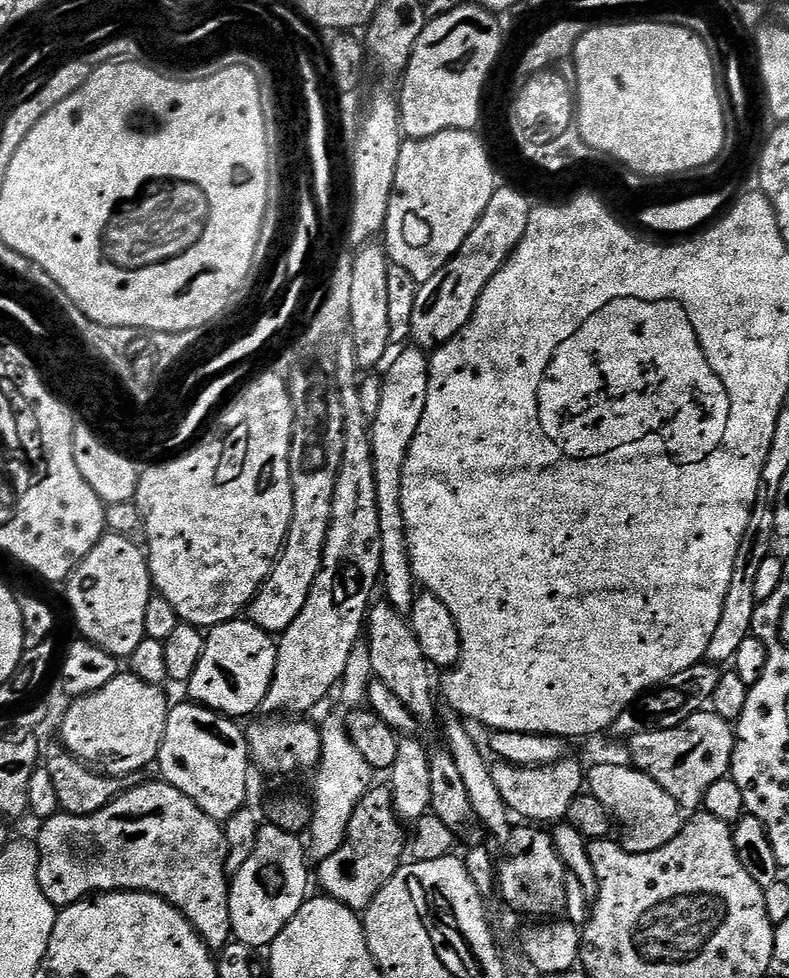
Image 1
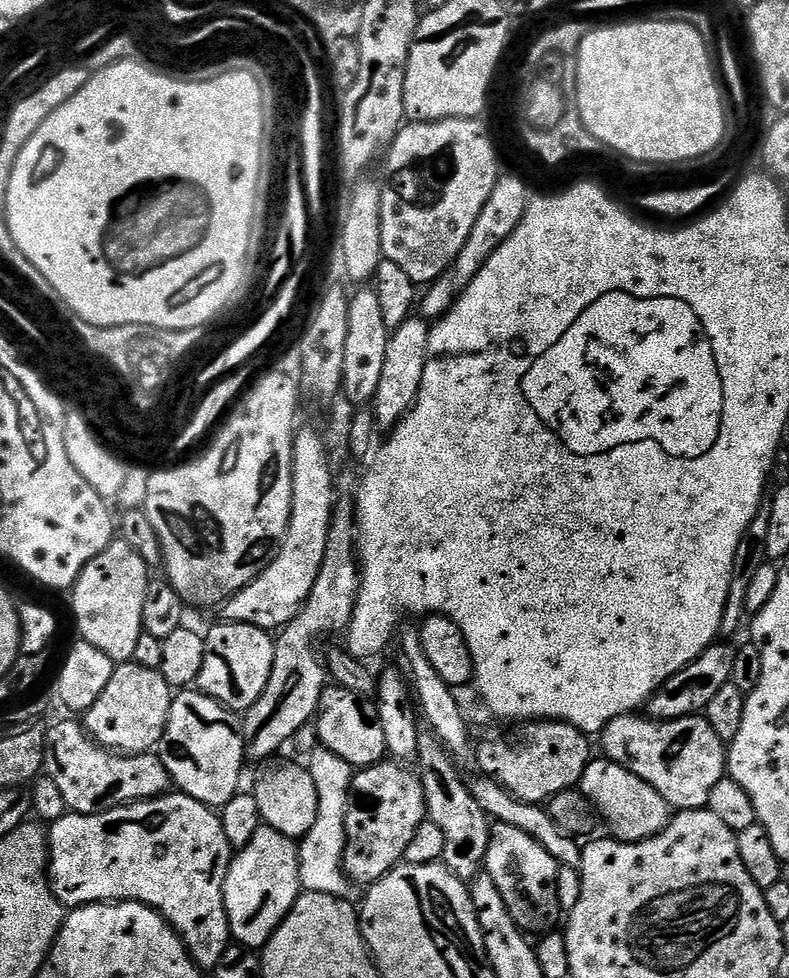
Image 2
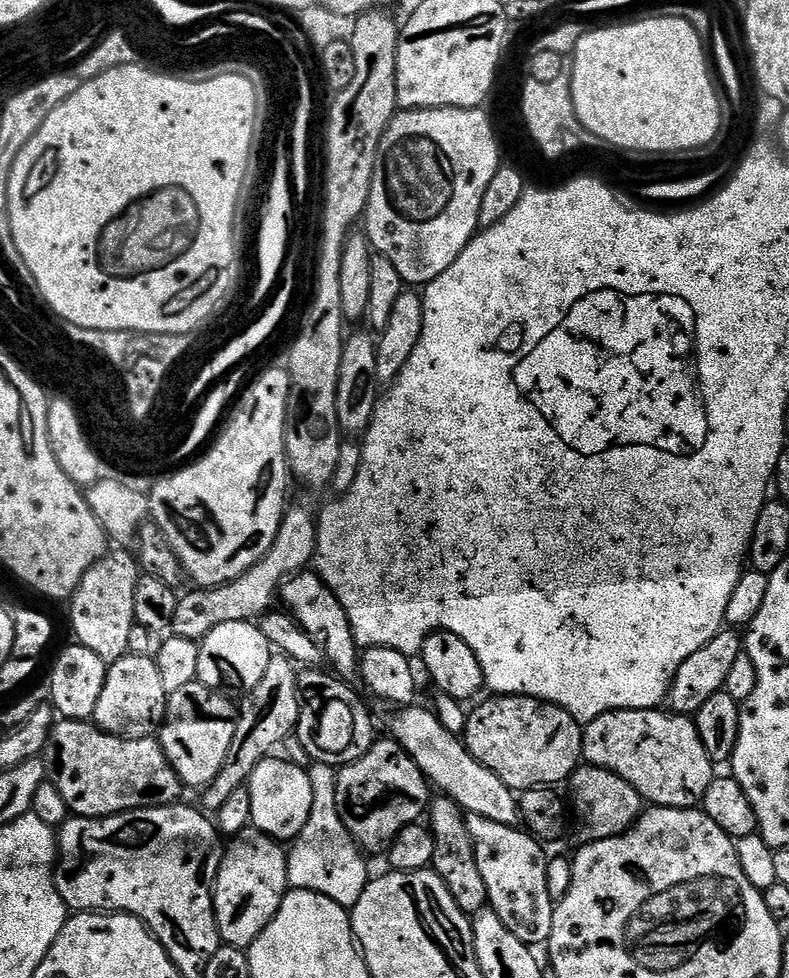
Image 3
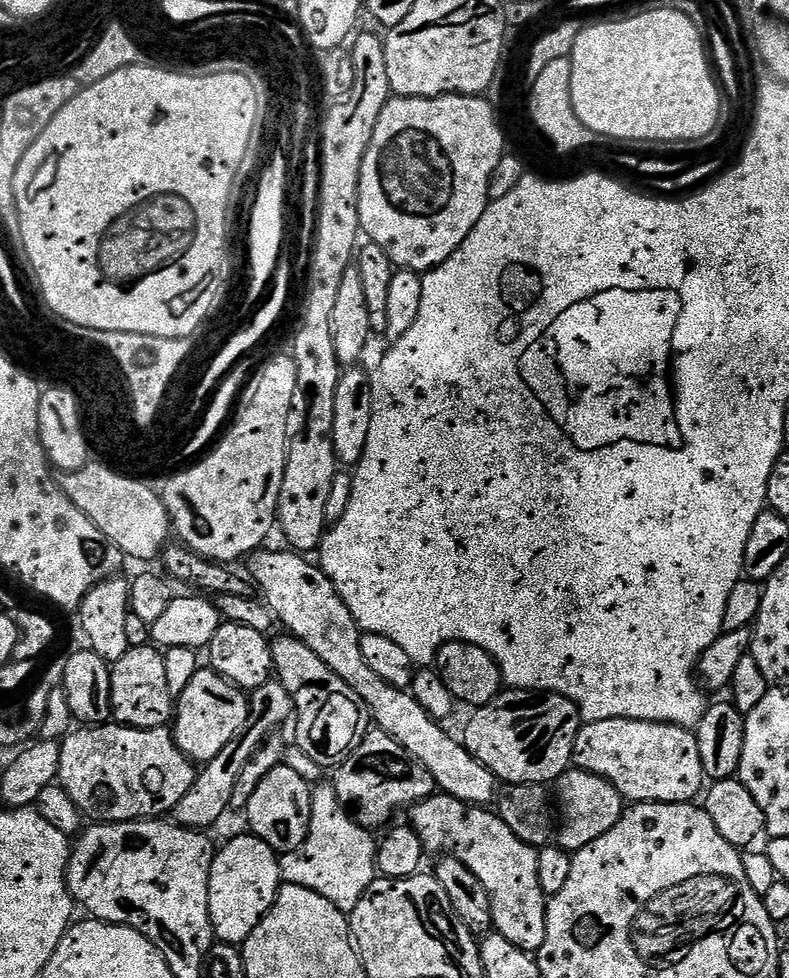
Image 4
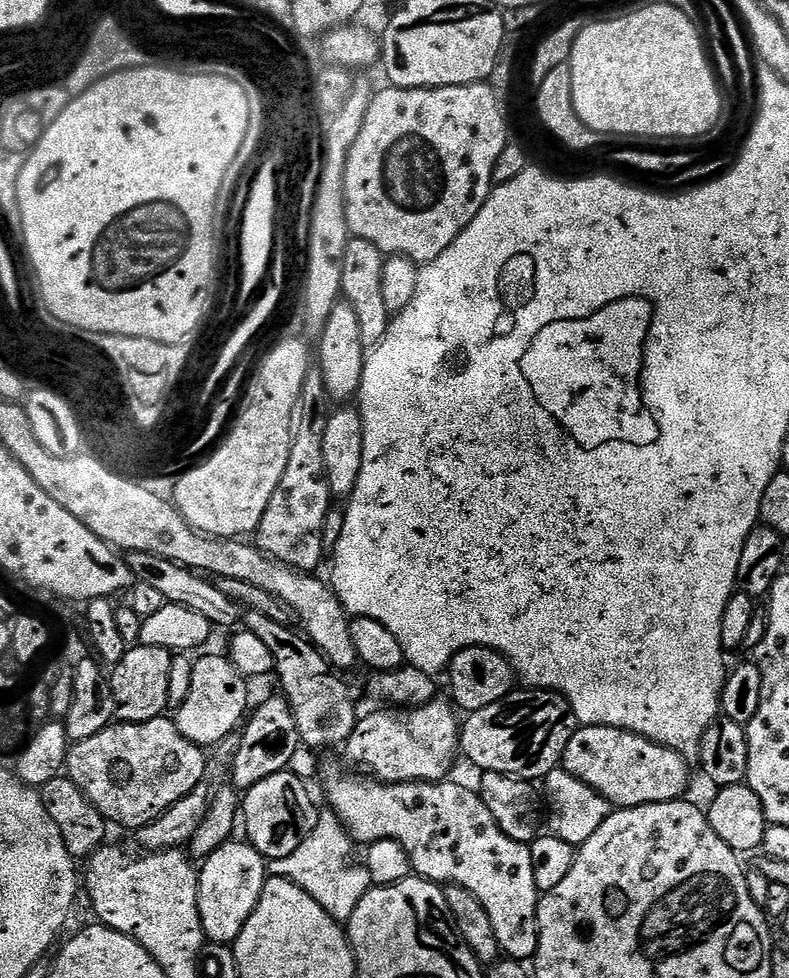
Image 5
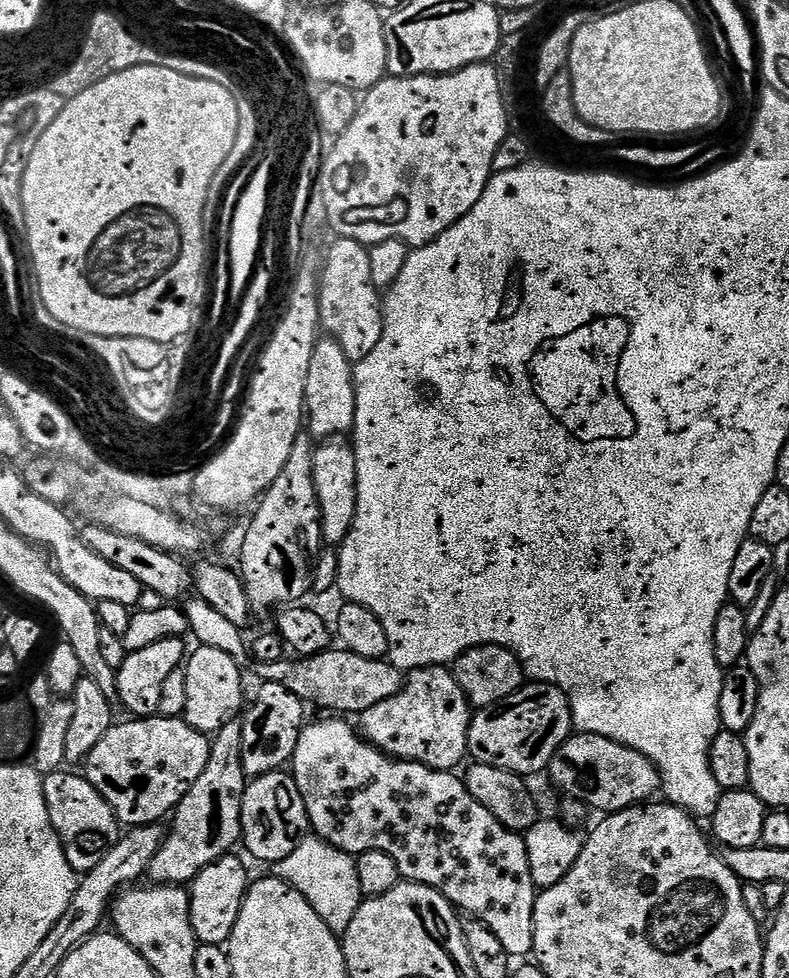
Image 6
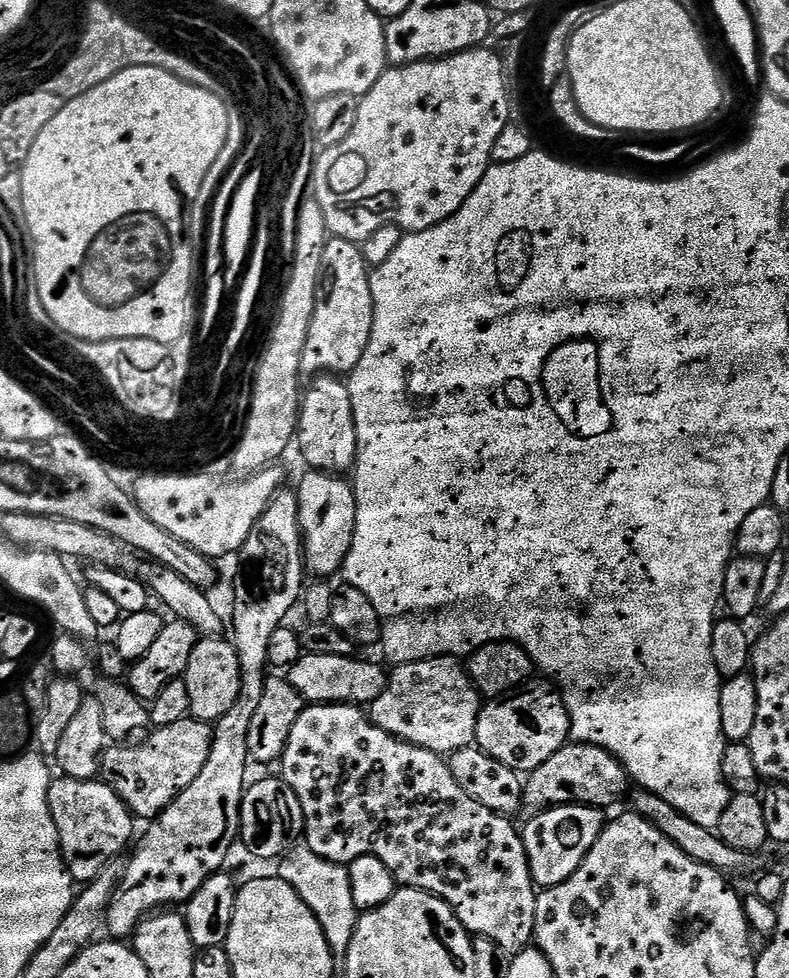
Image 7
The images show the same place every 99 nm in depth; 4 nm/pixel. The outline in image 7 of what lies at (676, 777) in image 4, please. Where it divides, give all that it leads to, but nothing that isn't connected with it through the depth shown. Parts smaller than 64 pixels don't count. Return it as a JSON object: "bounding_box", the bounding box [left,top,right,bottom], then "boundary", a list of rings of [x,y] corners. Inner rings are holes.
{"bounding_box":[522,742,630,818],"boundary":[[[569,742],[552,755],[542,766],[527,773],[524,780],[524,799],[522,812],[531,818],[557,804],[585,804],[591,808],[608,810],[629,791],[630,777],[621,766],[620,761],[613,758],[606,750],[589,744]]]}

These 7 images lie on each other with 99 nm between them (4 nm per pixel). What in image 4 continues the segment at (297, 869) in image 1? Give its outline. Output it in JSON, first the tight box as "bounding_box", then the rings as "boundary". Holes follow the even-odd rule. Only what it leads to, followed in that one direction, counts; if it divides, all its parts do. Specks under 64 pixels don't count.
{"bounding_box":[208,834,282,945],"boundary":[[[253,834],[236,836],[212,857],[208,905],[215,939],[222,944],[243,945],[262,922],[278,894],[282,877],[280,856],[262,838]]]}

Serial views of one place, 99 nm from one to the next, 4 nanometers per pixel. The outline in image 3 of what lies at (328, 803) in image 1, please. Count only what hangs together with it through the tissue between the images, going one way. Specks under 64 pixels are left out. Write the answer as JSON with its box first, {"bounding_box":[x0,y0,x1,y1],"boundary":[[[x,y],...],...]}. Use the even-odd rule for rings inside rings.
{"bounding_box":[288,763,370,910],"boundary":[[[313,763],[307,771],[313,782],[313,812],[305,830],[288,852],[288,882],[292,888],[317,892],[351,910],[358,898],[362,898],[370,879],[368,864],[364,861],[366,856],[348,833],[344,817],[336,805],[337,773],[333,765]]]}

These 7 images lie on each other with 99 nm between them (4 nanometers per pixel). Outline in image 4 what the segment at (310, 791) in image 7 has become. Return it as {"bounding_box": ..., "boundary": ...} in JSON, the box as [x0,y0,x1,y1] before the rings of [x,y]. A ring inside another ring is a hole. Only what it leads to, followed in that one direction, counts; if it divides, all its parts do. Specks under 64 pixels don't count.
{"bounding_box":[410,794,546,953],"boundary":[[[433,794],[410,808],[410,827],[424,843],[429,857],[456,856],[486,890],[492,907],[492,927],[502,938],[514,942],[522,951],[539,953],[546,942],[546,897],[538,882],[538,852],[522,842],[495,811],[465,804],[447,794]]]}

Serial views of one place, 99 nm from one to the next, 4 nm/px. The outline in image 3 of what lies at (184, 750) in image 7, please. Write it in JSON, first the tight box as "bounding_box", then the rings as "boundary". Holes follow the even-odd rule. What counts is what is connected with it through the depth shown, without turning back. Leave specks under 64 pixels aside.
{"bounding_box":[54,719,181,817],"boundary":[[[61,719],[54,728],[54,744],[55,740],[54,782],[62,793],[62,798],[66,798],[66,806],[73,817],[116,816],[119,812],[132,812],[136,808],[157,808],[175,804],[181,799],[180,775],[172,769],[172,763],[166,758],[159,739],[115,736],[97,728],[92,722]]]}

